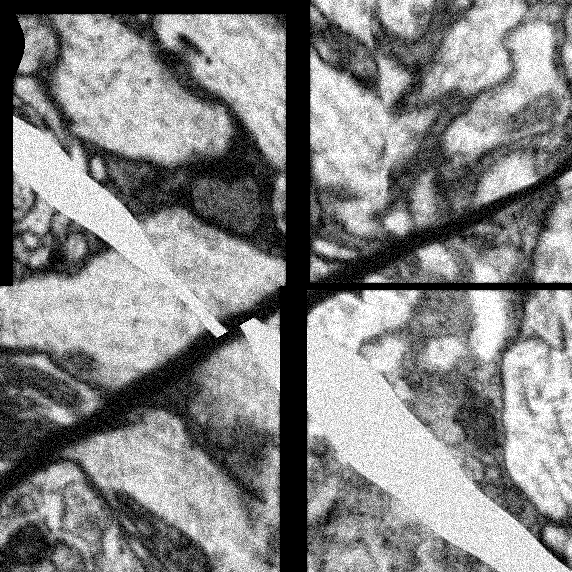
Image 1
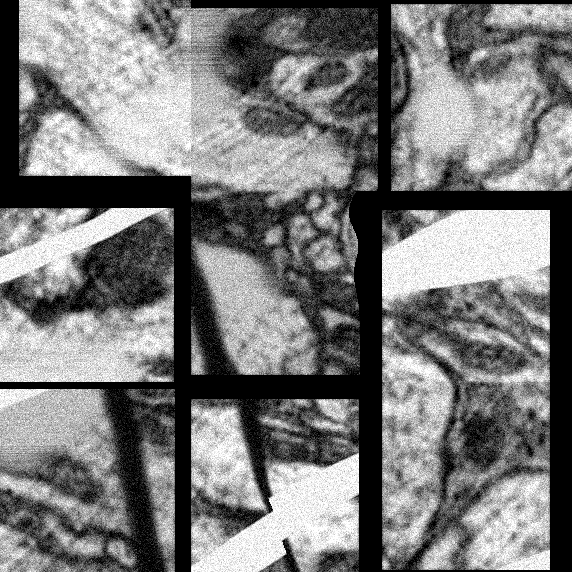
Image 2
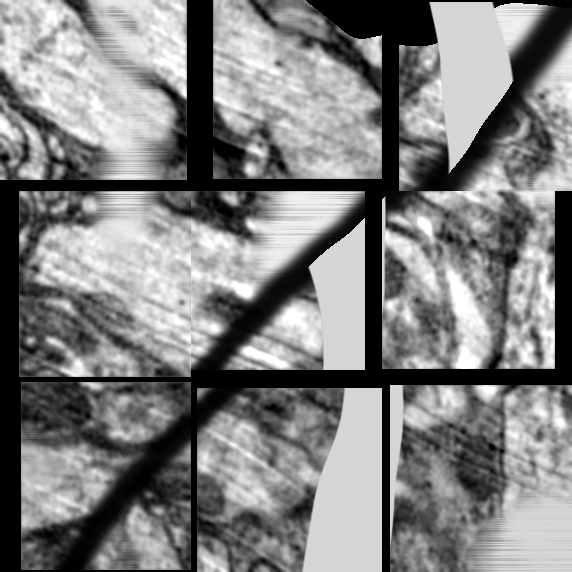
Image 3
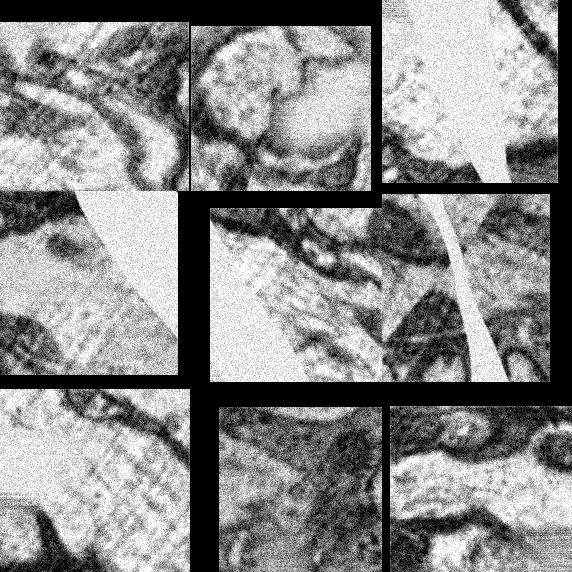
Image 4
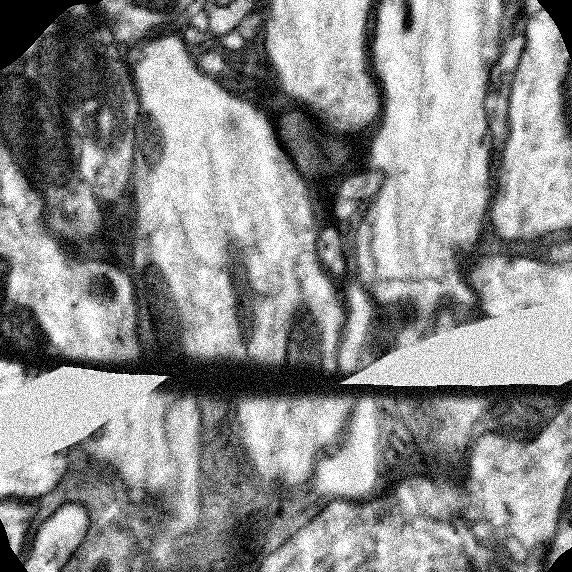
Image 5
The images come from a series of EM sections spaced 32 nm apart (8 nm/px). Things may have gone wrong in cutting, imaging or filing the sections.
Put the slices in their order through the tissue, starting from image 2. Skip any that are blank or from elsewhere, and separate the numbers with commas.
2, 4, 5, 3, 1

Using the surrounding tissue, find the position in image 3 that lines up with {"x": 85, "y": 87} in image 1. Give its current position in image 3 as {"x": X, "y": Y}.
{"x": 19, "y": 54}

